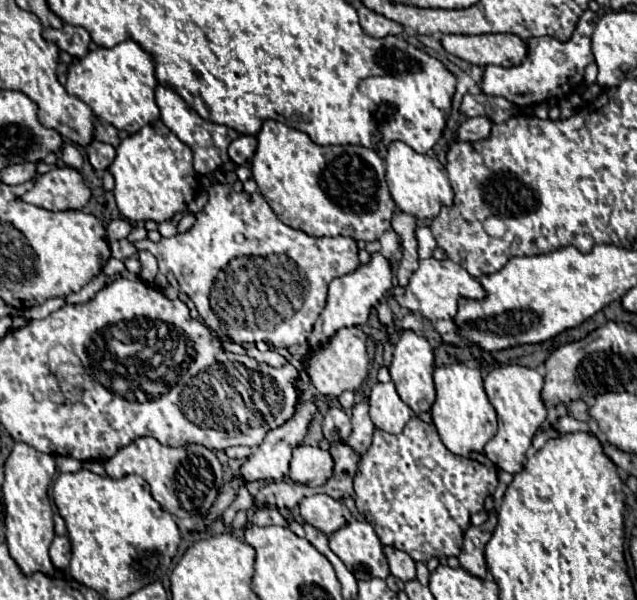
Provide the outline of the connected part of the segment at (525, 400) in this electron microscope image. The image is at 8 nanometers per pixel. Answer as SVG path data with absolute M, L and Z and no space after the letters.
M516 364L500 366L492 372L488 372L488 376L484 378L484 388L486 388L488 400L496 408L496 414L498 414L498 432L486 444L484 454L500 470L506 470L510 474L516 474L522 470L526 452L532 446L532 438L534 438L536 430L542 426L542 422L546 420L546 406L540 398L542 382L544 382L544 378L536 370L516 366Z

